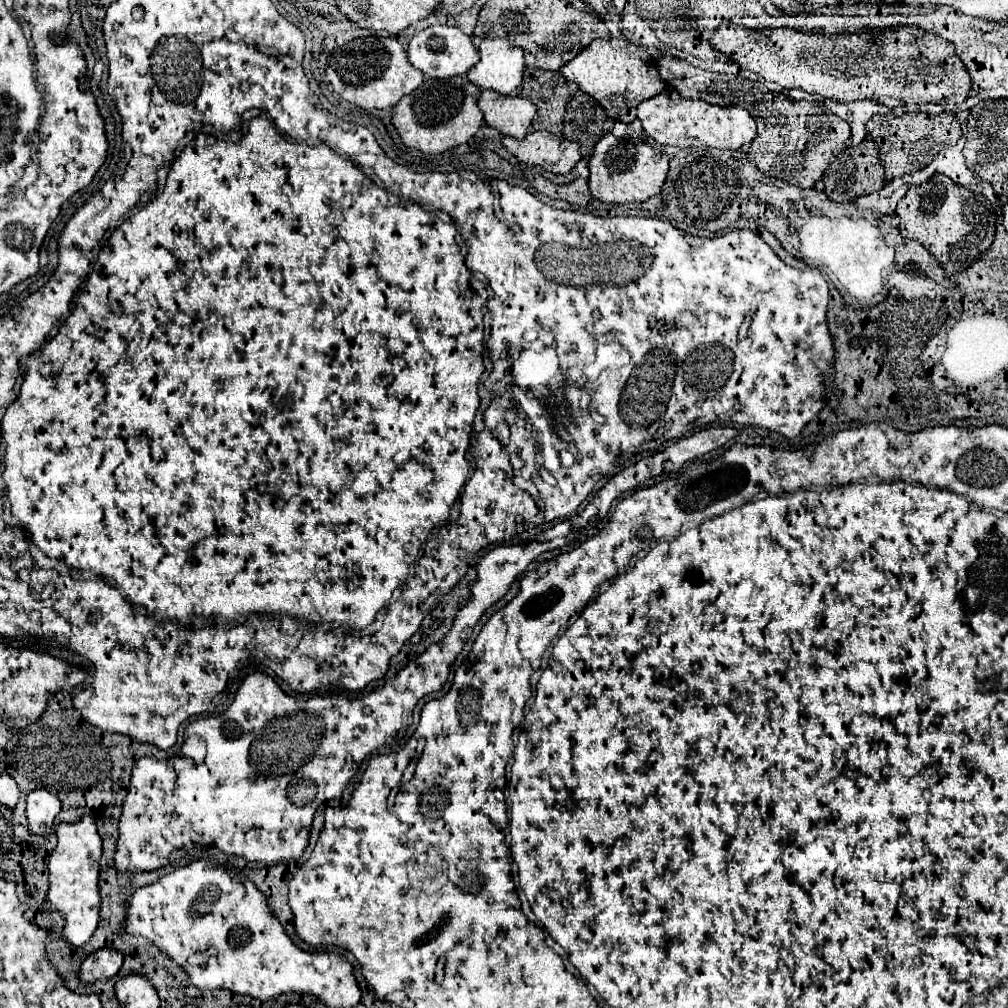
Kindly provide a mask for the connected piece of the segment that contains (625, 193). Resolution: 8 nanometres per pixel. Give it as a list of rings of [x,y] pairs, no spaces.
[[[605,134],[593,150],[589,172],[589,190],[593,198],[617,204],[645,202],[661,192],[669,172],[669,156],[653,150],[645,140],[615,138],[613,134]]]

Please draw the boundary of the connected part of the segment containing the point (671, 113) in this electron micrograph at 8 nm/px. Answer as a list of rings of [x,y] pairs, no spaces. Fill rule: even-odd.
[[[665,88],[661,94],[641,102],[637,106],[637,118],[643,124],[647,136],[651,136],[657,144],[691,148],[691,146],[711,146],[721,150],[737,150],[745,142],[751,142],[755,136],[755,120],[741,106],[717,106],[705,100],[689,100],[683,98],[675,88]]]

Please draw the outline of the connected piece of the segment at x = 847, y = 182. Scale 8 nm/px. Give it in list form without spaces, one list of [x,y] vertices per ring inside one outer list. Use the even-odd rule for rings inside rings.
[[[865,136],[865,140],[859,142],[857,146],[845,146],[841,150],[841,156],[837,156],[837,160],[827,168],[823,182],[825,182],[827,196],[835,202],[855,200],[863,194],[881,190],[885,186],[885,172],[883,172],[881,158],[879,158],[879,146],[873,144],[869,136]]]

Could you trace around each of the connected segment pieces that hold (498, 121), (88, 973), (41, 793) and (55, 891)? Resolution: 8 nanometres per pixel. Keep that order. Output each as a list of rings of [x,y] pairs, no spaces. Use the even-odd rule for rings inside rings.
[[[485,90],[479,98],[479,108],[485,114],[485,122],[497,128],[505,136],[523,138],[535,118],[535,108],[527,98],[503,96],[495,90]]]
[[[101,948],[85,958],[79,970],[79,980],[83,984],[93,984],[97,980],[111,980],[123,964],[123,956],[117,950]]]
[[[31,790],[27,794],[27,828],[31,834],[43,836],[51,826],[55,816],[61,810],[61,802],[57,796],[49,794],[47,790]]]
[[[91,816],[81,818],[73,824],[57,826],[57,846],[49,856],[49,892],[45,900],[45,910],[59,912],[65,918],[63,938],[77,950],[85,944],[99,922],[99,858],[101,858],[101,836]]]

